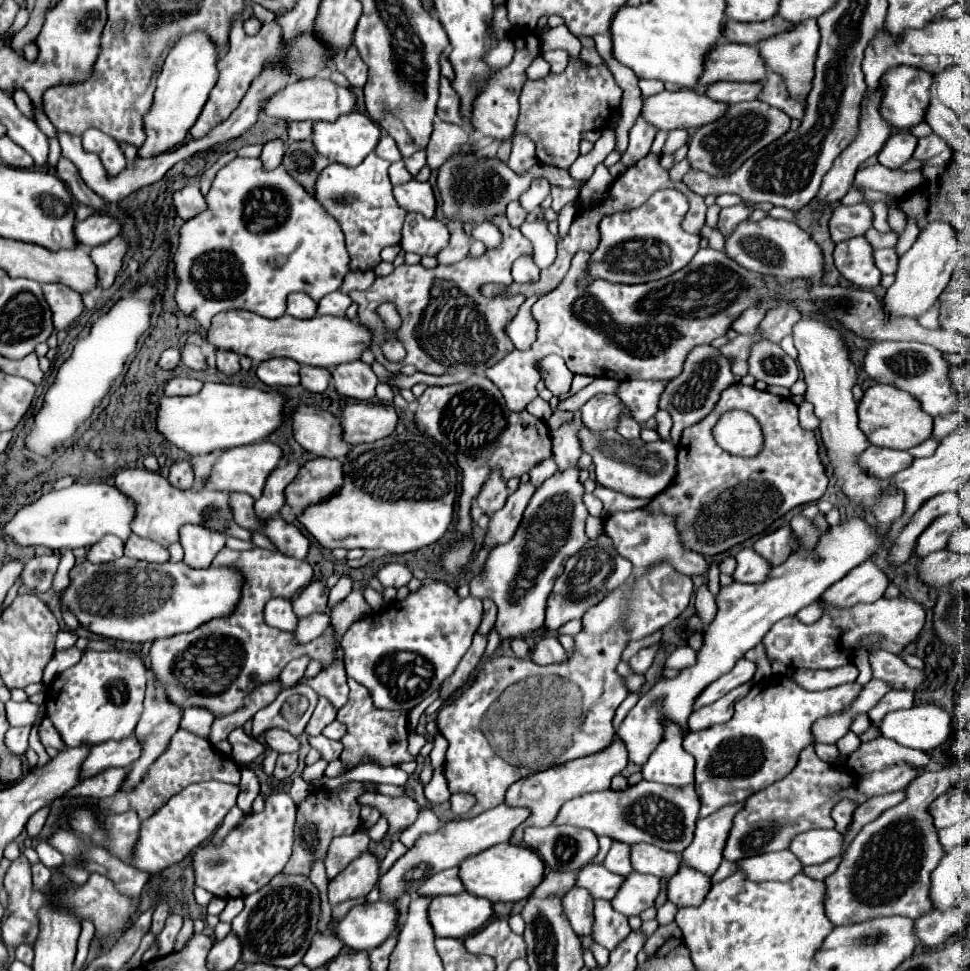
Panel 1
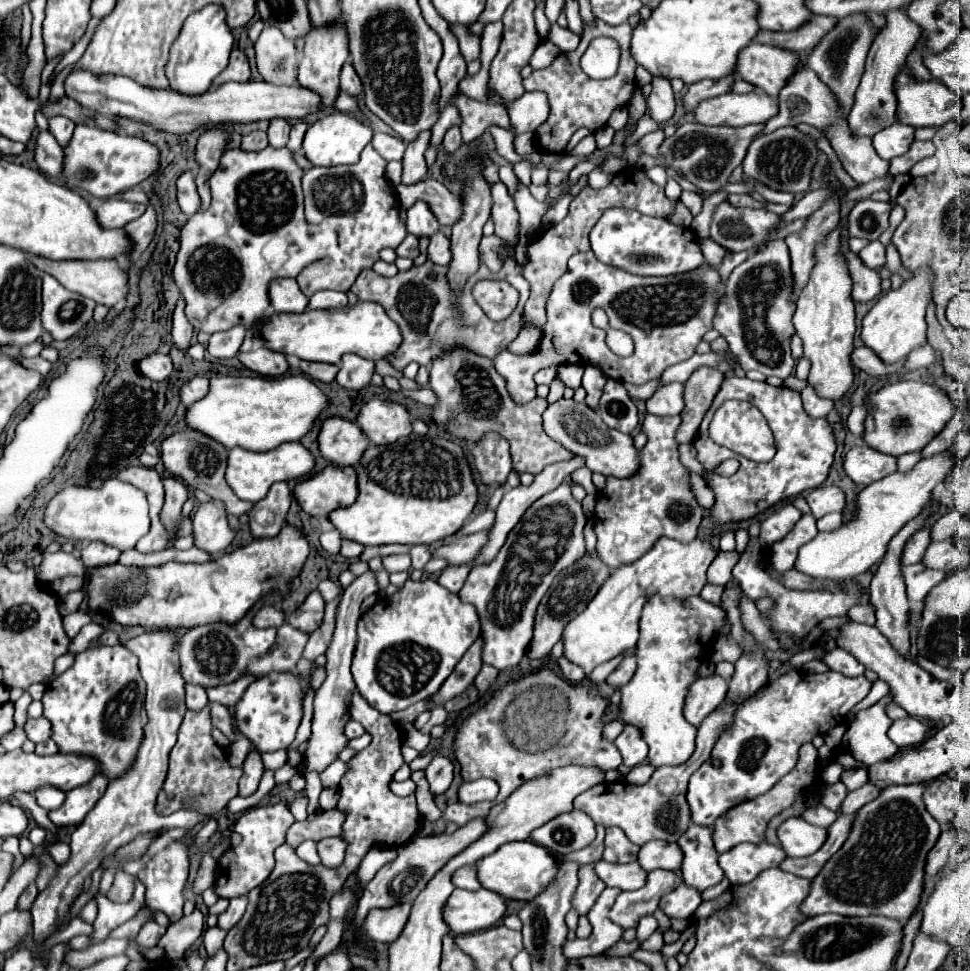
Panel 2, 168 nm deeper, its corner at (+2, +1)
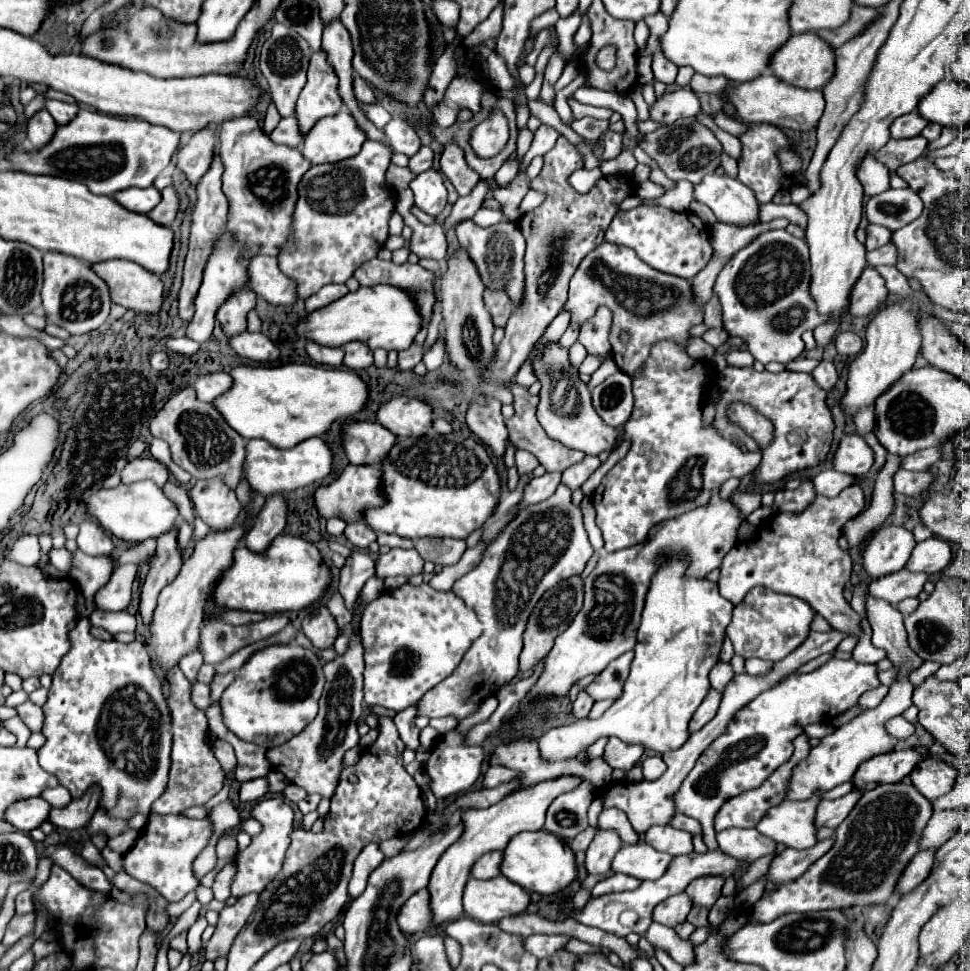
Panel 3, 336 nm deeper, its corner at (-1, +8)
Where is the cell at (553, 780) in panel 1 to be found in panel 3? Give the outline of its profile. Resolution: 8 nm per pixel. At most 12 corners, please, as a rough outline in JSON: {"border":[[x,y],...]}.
{"border":[[557,777],[463,813],[463,837],[433,869],[433,923],[463,915],[473,863],[539,831],[549,803],[581,783]]}

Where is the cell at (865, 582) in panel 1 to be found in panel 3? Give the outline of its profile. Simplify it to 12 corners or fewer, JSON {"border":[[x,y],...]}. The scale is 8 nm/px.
{"border":[[753,587],[727,627],[735,653],[781,661],[815,611]]}

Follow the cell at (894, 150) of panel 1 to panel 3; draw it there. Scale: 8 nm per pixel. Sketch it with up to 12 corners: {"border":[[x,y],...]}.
{"border":[[917,111],[901,115],[891,125],[893,139],[917,137],[927,119]]}

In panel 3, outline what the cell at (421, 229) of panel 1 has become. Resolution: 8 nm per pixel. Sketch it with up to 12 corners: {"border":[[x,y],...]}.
{"border":[[433,167],[409,183],[415,205],[437,217],[447,205],[443,173]]}

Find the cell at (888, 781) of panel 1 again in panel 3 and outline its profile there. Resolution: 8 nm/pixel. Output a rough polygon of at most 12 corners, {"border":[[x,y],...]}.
{"border":[[861,791],[821,801],[815,827],[837,829],[859,801]]}

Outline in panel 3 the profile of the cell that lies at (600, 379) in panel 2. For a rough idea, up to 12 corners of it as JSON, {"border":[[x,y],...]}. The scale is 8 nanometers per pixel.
{"border":[[601,305],[585,325],[579,341],[589,355],[611,351],[611,309]]}

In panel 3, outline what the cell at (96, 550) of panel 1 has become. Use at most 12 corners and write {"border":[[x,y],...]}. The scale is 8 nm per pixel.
{"border":[[93,521],[79,525],[77,545],[89,555],[107,555],[111,535]]}

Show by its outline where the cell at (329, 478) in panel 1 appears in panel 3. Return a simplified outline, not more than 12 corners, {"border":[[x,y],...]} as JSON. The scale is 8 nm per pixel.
{"border":[[347,465],[315,503],[345,523],[381,507],[381,467]]}

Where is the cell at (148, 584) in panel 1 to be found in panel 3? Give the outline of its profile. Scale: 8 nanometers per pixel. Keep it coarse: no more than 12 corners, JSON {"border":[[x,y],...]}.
{"border":[[279,535],[235,549],[219,609],[301,611],[333,573],[317,547]]}

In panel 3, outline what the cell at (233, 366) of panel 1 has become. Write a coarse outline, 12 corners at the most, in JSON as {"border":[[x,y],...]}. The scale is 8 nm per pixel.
{"border":[[245,287],[217,311],[227,337],[247,329],[247,311],[255,307],[253,289]]}

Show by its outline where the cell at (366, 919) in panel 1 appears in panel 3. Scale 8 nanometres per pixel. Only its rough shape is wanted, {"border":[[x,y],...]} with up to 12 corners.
{"border":[[427,889],[405,901],[397,923],[403,933],[433,927]]}

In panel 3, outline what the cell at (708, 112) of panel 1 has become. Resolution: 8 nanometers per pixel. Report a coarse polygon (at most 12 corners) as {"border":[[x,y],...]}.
{"border":[[769,69],[727,89],[735,117],[811,131],[823,91],[789,85]]}

